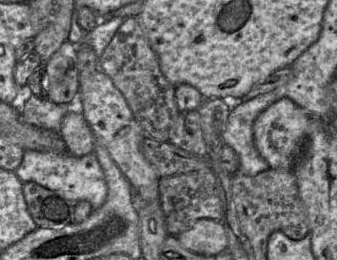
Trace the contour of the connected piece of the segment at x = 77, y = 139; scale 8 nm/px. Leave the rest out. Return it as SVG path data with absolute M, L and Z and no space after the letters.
M71 111L62 118L58 134L64 142L64 149L75 157L83 157L94 151L95 137L82 112Z

